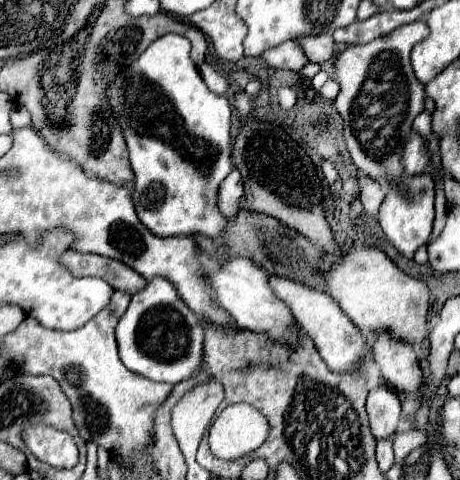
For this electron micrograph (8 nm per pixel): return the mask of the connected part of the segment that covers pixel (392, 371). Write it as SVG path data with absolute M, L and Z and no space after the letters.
M380 333L372 349L374 349L374 361L378 363L382 377L390 387L408 395L420 389L424 373L420 369L412 345L404 341L394 341L388 333Z

